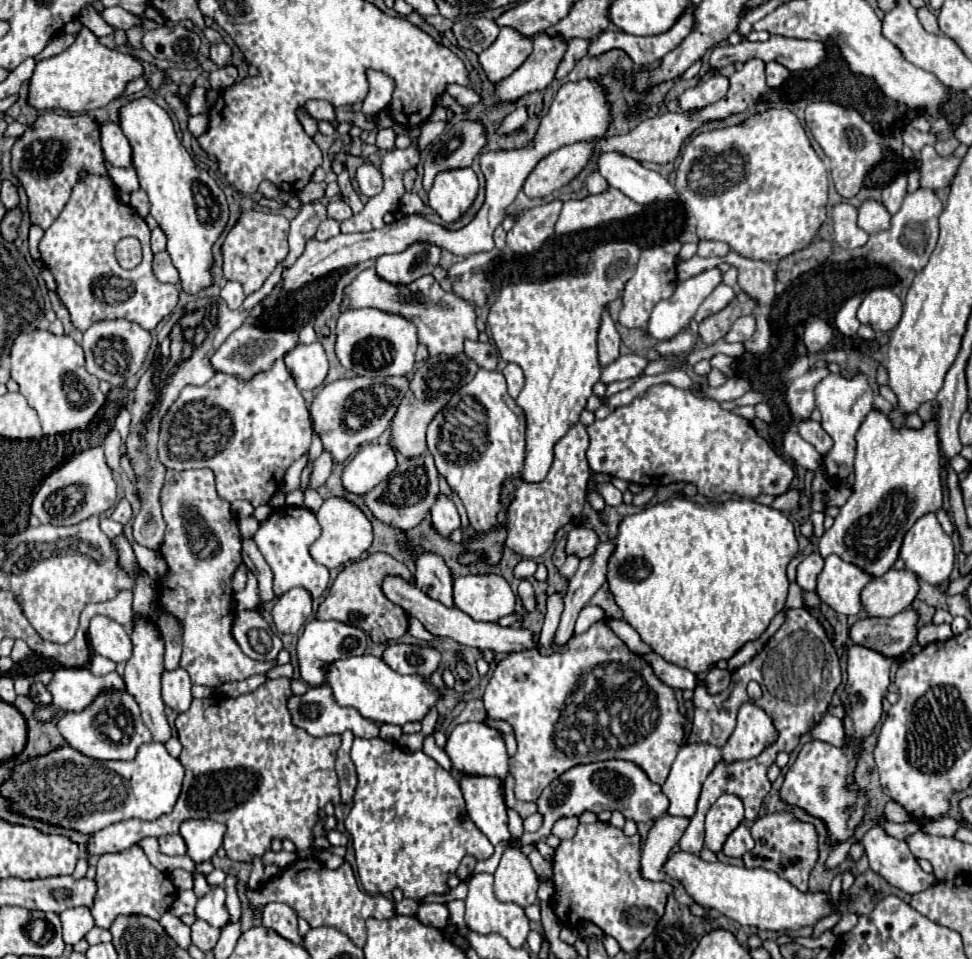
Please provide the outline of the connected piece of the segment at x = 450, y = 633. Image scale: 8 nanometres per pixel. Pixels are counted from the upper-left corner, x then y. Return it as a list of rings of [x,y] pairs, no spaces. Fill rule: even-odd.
[[[386,577],[382,583],[382,589],[386,593],[386,597],[394,603],[398,603],[400,607],[404,607],[404,611],[410,617],[416,617],[422,621],[422,625],[440,637],[450,637],[462,645],[470,645],[476,649],[492,649],[492,651],[500,651],[500,653],[512,653],[512,651],[524,651],[524,649],[538,649],[538,639],[536,633],[532,629],[514,629],[514,627],[502,627],[498,623],[478,623],[472,621],[472,617],[468,617],[466,613],[462,613],[456,607],[446,607],[440,601],[430,599],[428,595],[424,595],[414,583],[408,583],[400,577]]]

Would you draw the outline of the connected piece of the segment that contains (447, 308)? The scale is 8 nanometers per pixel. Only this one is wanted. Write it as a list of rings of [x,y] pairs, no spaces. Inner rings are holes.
[[[368,267],[350,285],[346,285],[344,299],[338,309],[340,313],[344,313],[350,309],[370,307],[370,309],[380,309],[386,313],[402,315],[404,319],[412,321],[418,327],[418,343],[428,349],[430,357],[436,357],[436,355],[456,355],[462,351],[466,339],[470,341],[478,339],[478,329],[474,325],[474,311],[460,309],[460,307],[470,307],[470,305],[466,303],[454,305],[454,301],[458,301],[458,297],[450,291],[444,291],[432,275],[424,275],[408,285],[396,285],[396,283],[388,283],[382,277],[378,277],[374,267]],[[458,319],[462,321],[462,331],[456,337],[454,325],[458,323]]]

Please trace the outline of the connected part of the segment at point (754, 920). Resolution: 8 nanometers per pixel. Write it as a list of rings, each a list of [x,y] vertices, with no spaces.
[[[678,851],[666,859],[662,871],[678,881],[698,905],[716,909],[740,925],[752,925],[770,931],[800,929],[806,925],[816,925],[818,919],[834,913],[828,893],[800,893],[794,885],[768,869],[746,869],[720,861],[708,863],[694,853]]]

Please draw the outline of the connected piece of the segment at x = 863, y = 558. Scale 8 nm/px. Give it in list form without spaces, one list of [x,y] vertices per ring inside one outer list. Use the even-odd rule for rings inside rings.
[[[870,411],[864,423],[858,429],[856,441],[856,459],[854,459],[854,475],[856,481],[852,485],[852,495],[846,501],[846,505],[840,509],[832,529],[824,533],[824,537],[816,539],[812,533],[812,523],[804,521],[800,525],[800,531],[804,537],[812,539],[814,545],[818,545],[818,551],[822,557],[828,557],[830,553],[836,553],[844,561],[852,561],[858,565],[864,573],[870,577],[882,577],[886,571],[890,571],[898,559],[902,539],[906,531],[926,513],[936,513],[942,507],[942,485],[940,485],[940,441],[936,437],[938,423],[926,423],[920,431],[914,431],[910,427],[894,429],[888,417],[880,411]]]

